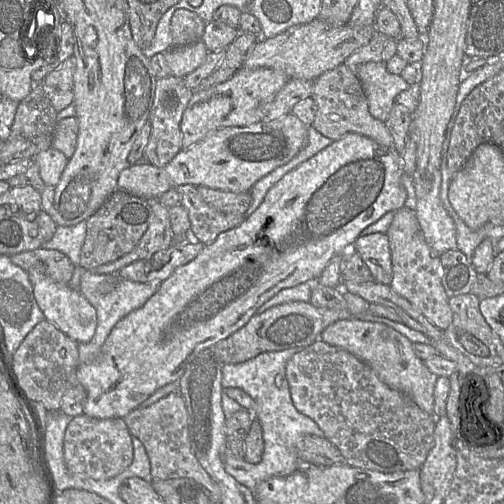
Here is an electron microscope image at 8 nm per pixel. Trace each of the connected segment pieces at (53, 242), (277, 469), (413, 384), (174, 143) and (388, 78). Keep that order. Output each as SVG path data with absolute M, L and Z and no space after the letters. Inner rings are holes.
M86 221L73 226L58 226L53 237L43 243L43 248L58 250L65 254L75 266L80 266L80 254L86 233Z
M297 347L263 352L241 363L223 365L221 381L223 388L236 387L245 391L254 400L252 413L262 426L264 449L261 460L256 464L251 464L243 457L233 455L227 450L226 442L225 471L250 490L254 490L264 480L277 476L285 477L300 467L296 441L301 435L310 434L323 437L323 432L317 423L300 413L294 406L286 378L287 362L302 349L304 348Z
M345 319L326 327L320 339L353 354L369 365L387 386L409 396L424 412L434 414L434 388L438 376L417 357L413 343L393 328L376 322Z
M170 75L166 78L157 79L154 100L149 115L151 134L143 153L145 162L156 167L164 168L182 149L180 124L192 95L193 90L185 84L181 77Z
M384 62L365 63L356 75L366 94L370 114L382 122L387 120L396 97L410 87L401 76L391 74Z

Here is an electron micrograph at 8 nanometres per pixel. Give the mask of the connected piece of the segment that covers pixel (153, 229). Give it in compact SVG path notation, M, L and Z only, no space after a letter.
M150 198L146 200L152 210L152 220L148 229L143 234L136 247L128 254L122 256L121 258L113 262L109 262L88 270L93 272L94 274L117 275L119 270L126 267L127 265L138 260L149 258L154 253L168 249L174 243L174 234L171 229L171 224L169 220L169 209L162 205L157 200L157 198Z

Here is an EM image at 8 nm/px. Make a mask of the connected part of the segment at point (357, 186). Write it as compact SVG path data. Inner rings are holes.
M347 134L333 141L331 145L288 172L269 189L262 203L252 215L245 218L237 227L219 234L214 242L204 246L196 258L175 269L167 279L160 283L156 292L143 306L132 311L116 323L102 345L99 355L90 363L78 366L76 369L76 381L86 390L83 414L98 419L123 418L130 411L139 407L157 389L166 384L177 382L183 375L185 367L193 354L204 348L214 346L243 327L256 315L257 309L279 291L305 282L317 281L329 261L334 256L343 254L351 249L355 240L366 227L378 221L386 213L398 211L404 207L407 193L401 184L403 174L402 155L396 152L394 145L393 148L386 149L372 139L359 134Z

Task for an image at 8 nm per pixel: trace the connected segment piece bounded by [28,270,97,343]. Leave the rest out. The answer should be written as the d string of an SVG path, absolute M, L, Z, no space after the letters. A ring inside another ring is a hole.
M29 270L28 277L33 287L35 300L45 319L78 343L91 341L97 327L97 313L85 296L80 291L70 288L68 284L55 282L38 271Z

